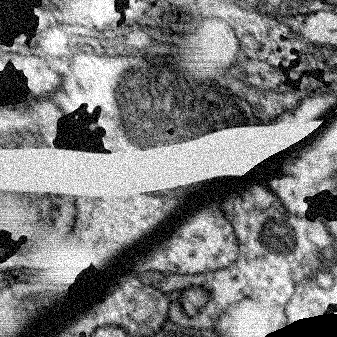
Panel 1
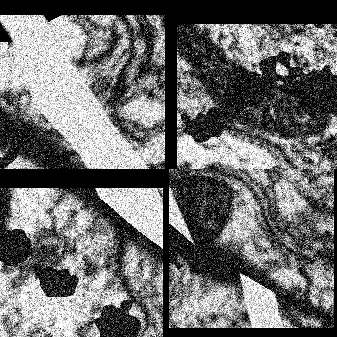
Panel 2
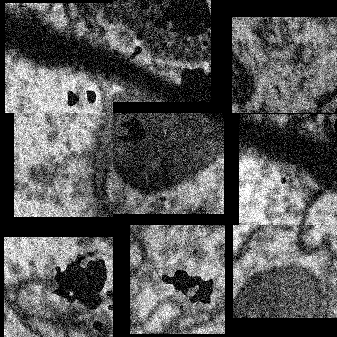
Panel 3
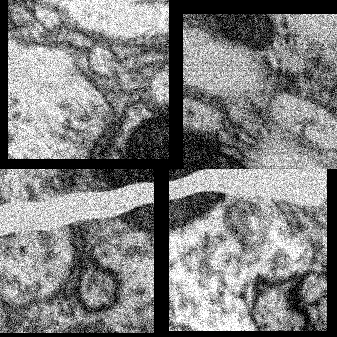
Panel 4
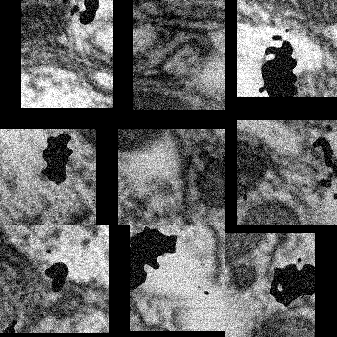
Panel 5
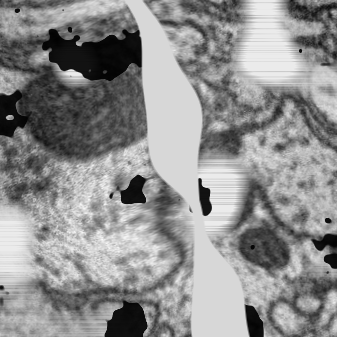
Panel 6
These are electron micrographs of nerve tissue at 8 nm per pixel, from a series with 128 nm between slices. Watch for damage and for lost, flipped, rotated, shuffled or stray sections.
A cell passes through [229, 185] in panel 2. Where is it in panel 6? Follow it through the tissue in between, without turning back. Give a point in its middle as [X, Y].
[257, 260]

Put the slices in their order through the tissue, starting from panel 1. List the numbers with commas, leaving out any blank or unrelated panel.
1, 6, 5, 2, 3, 4

